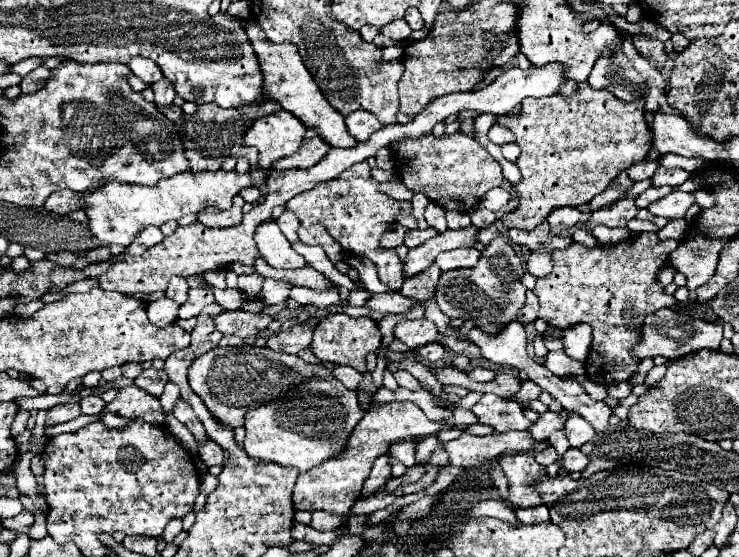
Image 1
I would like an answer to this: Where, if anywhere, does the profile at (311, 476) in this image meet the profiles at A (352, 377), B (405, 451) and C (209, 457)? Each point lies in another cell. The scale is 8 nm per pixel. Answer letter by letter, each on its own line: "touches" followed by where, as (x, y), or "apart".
A: apart
B: touches (399, 441)
C: apart

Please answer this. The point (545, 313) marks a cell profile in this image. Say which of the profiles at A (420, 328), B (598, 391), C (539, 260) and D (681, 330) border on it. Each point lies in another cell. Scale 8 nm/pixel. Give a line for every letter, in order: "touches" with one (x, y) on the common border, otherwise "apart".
A: apart
B: touches (597, 382)
C: touches (551, 267)
D: touches (640, 329)

